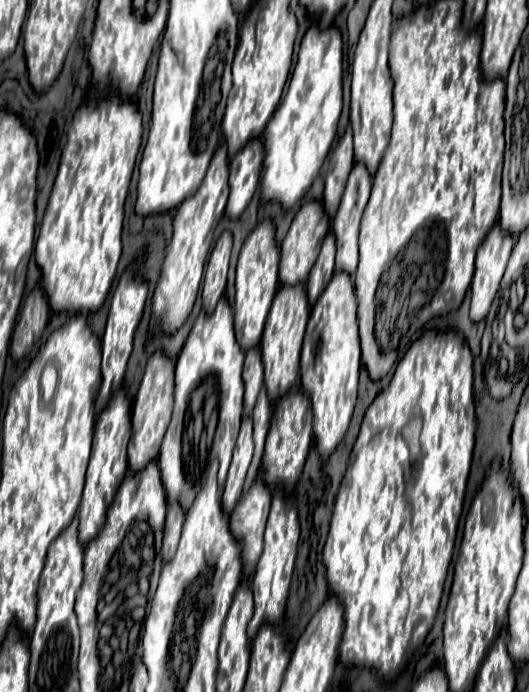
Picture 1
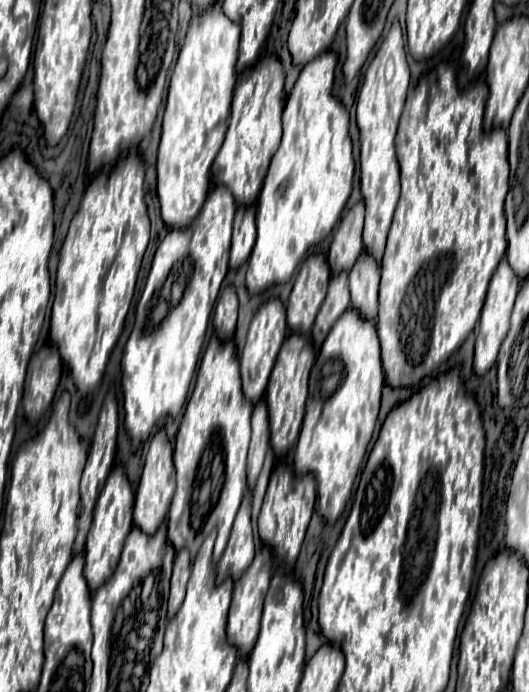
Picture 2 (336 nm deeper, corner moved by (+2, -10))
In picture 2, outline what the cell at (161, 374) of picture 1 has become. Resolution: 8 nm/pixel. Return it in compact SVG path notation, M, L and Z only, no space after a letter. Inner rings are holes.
M161 430L153 436L147 458L145 458L143 476L141 476L141 482L139 482L139 488L137 488L137 496L135 496L135 512L133 512L135 526L141 528L145 534L153 536L167 518L167 512L169 512L169 506L171 506L171 500L173 500L173 492L175 492L173 444L167 440L165 430Z

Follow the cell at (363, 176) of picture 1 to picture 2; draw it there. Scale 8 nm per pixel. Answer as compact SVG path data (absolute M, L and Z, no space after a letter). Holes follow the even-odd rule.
M363 252L359 262L355 262L353 270L349 272L349 286L351 286L351 302L353 308L365 318L377 318L377 300L379 300L379 280L381 270L379 264Z

